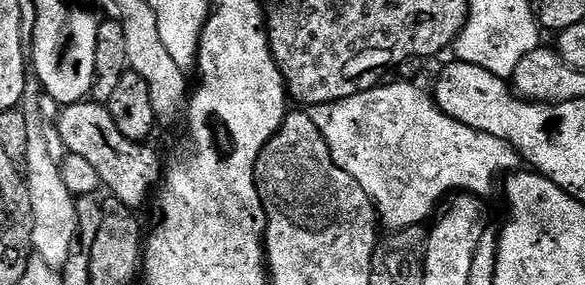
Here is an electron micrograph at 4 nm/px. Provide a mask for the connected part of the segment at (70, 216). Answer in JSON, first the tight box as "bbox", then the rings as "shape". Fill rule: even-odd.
{"bbox":[19,78,77,269],"shape":[[[28,78],[23,100],[19,109],[25,113],[29,128],[29,149],[25,152],[25,178],[29,189],[29,205],[33,205],[33,233],[31,246],[34,254],[42,259],[45,265],[61,269],[69,261],[69,248],[73,246],[73,237],[77,233],[76,196],[69,193],[65,185],[63,168],[49,157],[48,143],[42,132],[44,117],[41,100],[43,90],[38,79]]]}

